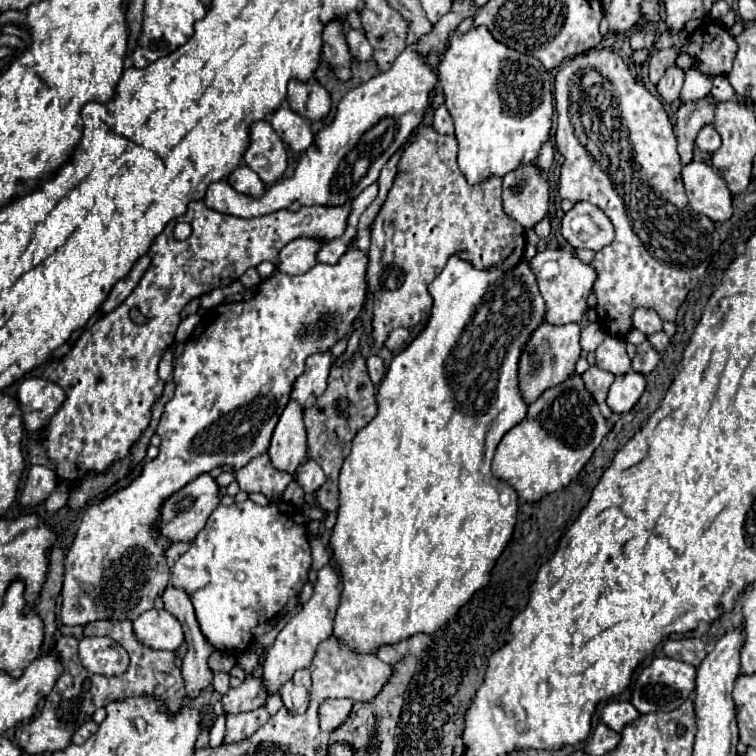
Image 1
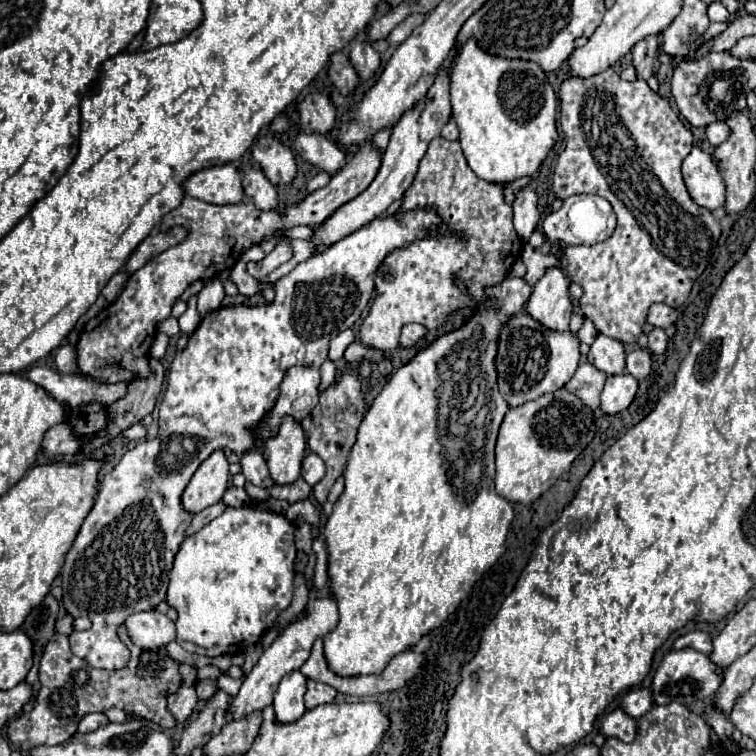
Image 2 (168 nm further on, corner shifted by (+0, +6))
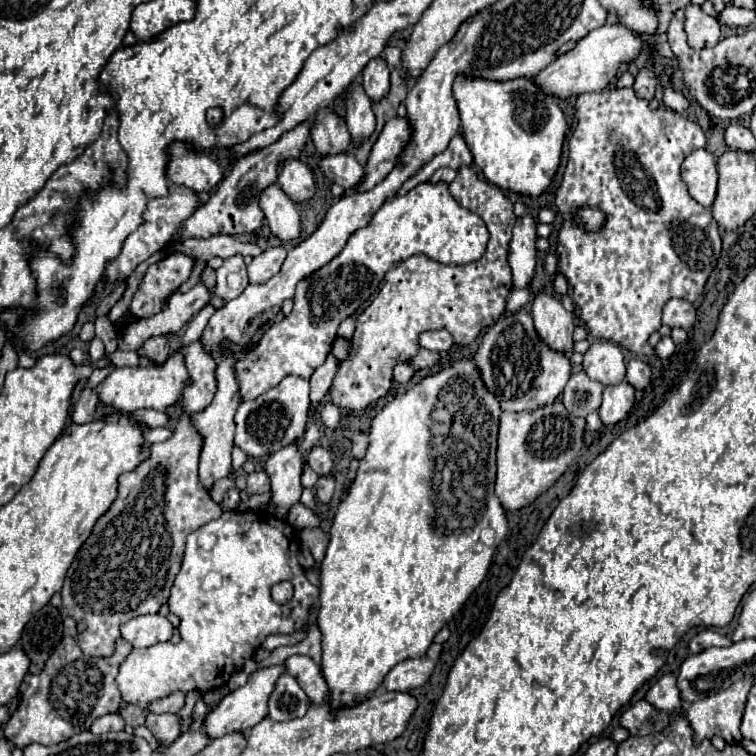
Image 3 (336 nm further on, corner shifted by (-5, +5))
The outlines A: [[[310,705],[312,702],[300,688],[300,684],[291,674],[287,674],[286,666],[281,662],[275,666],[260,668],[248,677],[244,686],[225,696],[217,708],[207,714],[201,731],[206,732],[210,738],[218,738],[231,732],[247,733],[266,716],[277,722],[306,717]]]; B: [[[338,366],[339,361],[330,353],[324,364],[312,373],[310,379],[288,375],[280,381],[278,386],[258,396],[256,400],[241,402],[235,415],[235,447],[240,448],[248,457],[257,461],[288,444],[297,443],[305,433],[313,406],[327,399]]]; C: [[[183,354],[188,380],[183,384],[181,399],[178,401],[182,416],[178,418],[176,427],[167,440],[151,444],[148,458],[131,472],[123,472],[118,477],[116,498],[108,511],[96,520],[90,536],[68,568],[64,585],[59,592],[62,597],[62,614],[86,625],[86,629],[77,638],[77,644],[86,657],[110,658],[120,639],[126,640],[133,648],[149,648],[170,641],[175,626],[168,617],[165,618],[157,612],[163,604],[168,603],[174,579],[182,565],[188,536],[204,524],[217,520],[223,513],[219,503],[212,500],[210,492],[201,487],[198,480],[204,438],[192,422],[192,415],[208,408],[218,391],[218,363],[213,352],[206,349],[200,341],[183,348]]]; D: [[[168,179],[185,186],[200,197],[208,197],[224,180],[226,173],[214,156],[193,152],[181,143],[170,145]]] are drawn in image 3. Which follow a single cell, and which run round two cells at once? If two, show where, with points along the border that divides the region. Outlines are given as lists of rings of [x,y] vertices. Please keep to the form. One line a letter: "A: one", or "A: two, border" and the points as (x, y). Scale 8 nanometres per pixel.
A: two, border (286, 673), (275, 682), (275, 686), (267, 699), (268, 715)
B: two, border (309, 379), (309, 396), (312, 407)
C: two, border (156, 613), (138, 615), (126, 621), (119, 628), (121, 638)
D: one

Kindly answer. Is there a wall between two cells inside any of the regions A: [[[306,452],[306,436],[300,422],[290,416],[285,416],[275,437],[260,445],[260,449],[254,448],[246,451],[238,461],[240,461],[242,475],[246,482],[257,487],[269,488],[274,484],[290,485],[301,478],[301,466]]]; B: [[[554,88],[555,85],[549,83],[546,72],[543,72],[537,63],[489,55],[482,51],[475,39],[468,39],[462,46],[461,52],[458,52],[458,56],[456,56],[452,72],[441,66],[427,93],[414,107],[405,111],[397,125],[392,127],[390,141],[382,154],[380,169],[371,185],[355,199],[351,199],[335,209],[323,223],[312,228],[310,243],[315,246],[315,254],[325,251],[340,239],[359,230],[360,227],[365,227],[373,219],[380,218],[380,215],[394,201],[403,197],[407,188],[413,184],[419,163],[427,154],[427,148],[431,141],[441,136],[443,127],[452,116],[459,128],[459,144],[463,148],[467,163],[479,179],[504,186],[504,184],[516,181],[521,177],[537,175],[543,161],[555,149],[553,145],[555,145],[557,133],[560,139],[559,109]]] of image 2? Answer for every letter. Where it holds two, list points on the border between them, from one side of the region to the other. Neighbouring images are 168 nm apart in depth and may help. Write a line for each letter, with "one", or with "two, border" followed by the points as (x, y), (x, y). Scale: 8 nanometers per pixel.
A: two, border (260, 448), (268, 473), (274, 483)
B: two, border (450, 72), (449, 104), (452, 115)

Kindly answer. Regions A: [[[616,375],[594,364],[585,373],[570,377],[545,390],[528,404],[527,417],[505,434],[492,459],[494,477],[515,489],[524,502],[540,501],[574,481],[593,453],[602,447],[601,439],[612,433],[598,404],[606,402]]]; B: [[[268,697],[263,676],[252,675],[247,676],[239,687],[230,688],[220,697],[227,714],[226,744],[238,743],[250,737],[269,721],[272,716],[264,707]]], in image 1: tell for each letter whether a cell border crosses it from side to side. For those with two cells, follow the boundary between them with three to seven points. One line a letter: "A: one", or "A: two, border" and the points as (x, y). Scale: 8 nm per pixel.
A: two, border (581, 375), (584, 386), (591, 393), (597, 404)
B: two, border (263, 706), (245, 711), (227, 715)

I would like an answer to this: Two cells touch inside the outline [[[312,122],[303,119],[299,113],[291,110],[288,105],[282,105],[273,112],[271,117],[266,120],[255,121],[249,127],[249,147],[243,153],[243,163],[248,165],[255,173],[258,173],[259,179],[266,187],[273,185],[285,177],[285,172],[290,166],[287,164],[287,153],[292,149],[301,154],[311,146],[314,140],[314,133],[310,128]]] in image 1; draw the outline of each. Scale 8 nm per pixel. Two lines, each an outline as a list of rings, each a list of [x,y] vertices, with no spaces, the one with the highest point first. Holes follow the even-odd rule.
[[[288,105],[280,106],[267,120],[289,151],[295,149],[297,154],[301,154],[313,143],[314,133],[310,128],[312,122],[300,117]]]
[[[268,120],[255,121],[249,127],[249,147],[243,153],[243,163],[248,165],[266,187],[285,177],[289,149],[279,138]]]

